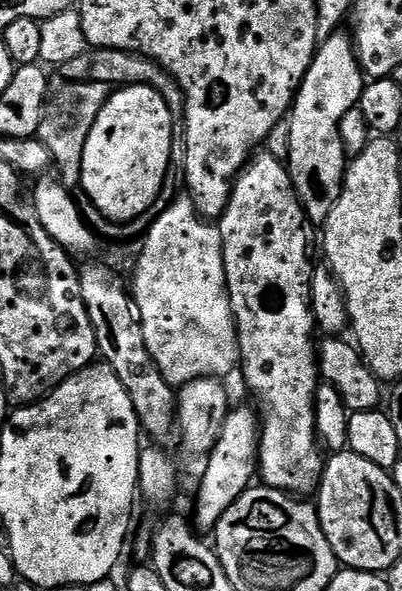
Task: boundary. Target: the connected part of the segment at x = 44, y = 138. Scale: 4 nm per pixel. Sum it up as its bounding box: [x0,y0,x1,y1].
[36,80,113,191]

